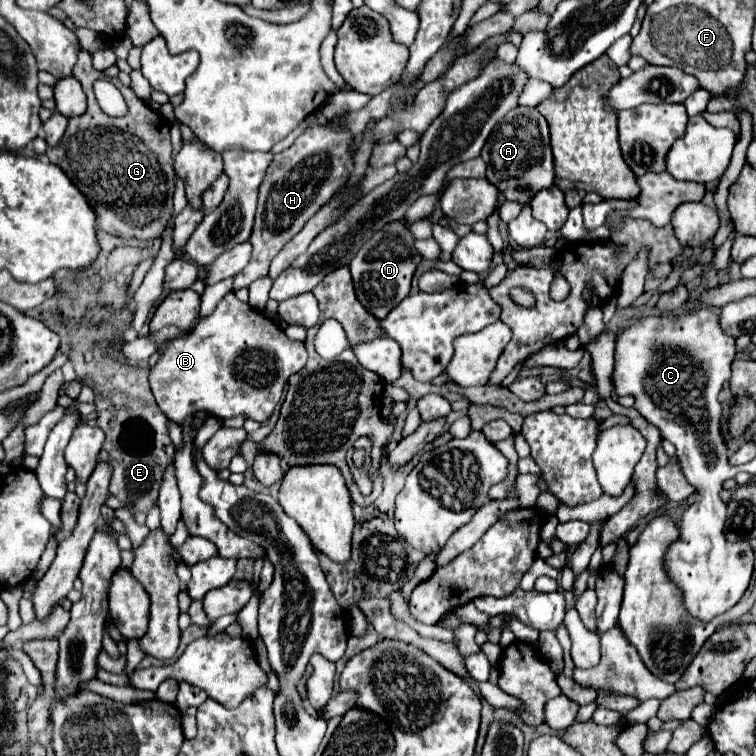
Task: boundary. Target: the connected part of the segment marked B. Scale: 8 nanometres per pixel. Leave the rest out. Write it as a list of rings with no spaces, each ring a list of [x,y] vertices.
[[[231,292],[191,334],[169,342],[159,352],[159,362],[149,370],[151,392],[161,412],[179,424],[199,410],[219,418],[247,414],[263,424],[281,400],[289,376],[307,362],[303,342],[289,340],[271,318],[239,302]]]

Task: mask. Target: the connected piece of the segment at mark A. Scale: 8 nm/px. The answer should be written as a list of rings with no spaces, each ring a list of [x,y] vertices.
[[[515,108],[511,110],[497,128],[489,134],[481,158],[487,164],[487,180],[503,192],[505,200],[529,204],[539,190],[551,188],[555,182],[553,154],[549,144],[547,120],[537,112],[537,108]]]

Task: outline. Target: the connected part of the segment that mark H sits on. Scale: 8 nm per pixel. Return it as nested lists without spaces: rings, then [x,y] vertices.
[[[315,126],[303,132],[293,146],[275,154],[267,174],[259,186],[259,206],[255,214],[253,232],[249,244],[253,246],[249,264],[233,278],[231,292],[247,288],[257,278],[267,276],[269,264],[277,252],[305,226],[305,222],[325,206],[333,192],[337,192],[353,172],[353,158],[349,154],[349,144],[353,136],[345,128],[333,130],[329,126]]]

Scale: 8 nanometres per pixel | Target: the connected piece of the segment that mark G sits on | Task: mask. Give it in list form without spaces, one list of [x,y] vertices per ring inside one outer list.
[[[83,52],[77,56],[73,66],[73,76],[81,82],[87,94],[87,112],[83,116],[69,118],[69,126],[55,148],[47,150],[47,158],[57,164],[67,178],[77,186],[77,190],[89,200],[89,206],[97,214],[97,228],[111,236],[119,238],[155,238],[161,236],[167,222],[173,216],[173,158],[171,158],[171,140],[169,128],[171,122],[161,114],[153,112],[141,98],[133,94],[131,88],[123,86],[119,78],[111,78],[113,84],[119,86],[125,102],[129,104],[129,112],[123,118],[111,118],[101,112],[95,96],[93,82],[99,78],[107,78],[103,72],[93,68],[91,54]]]

